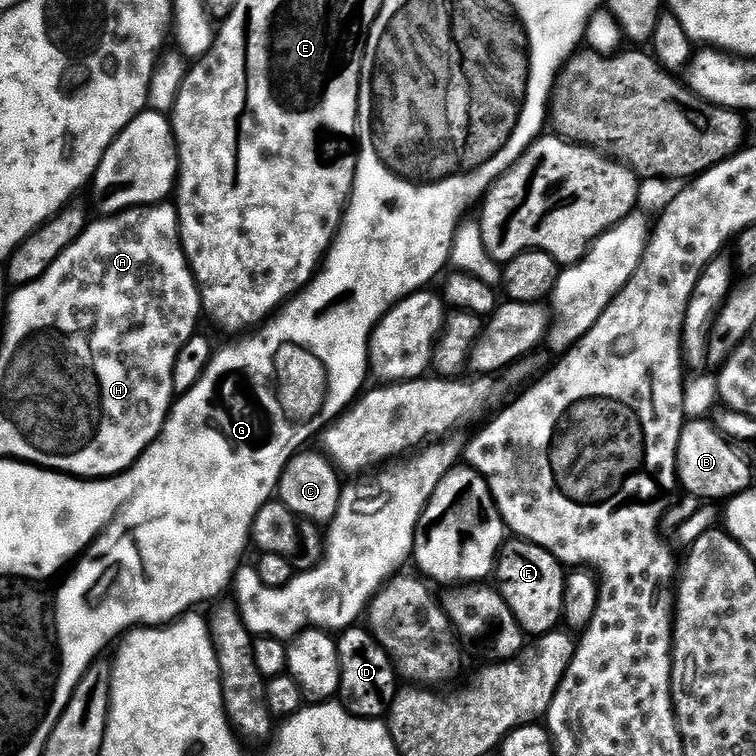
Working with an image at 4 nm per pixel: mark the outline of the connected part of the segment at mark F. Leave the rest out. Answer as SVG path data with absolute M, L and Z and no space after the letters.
M519 538L509 539L505 543L494 573L500 598L510 606L521 629L528 634L533 632L536 638L553 631L561 623L564 615L565 579L565 565L556 560L554 554L529 540Z

